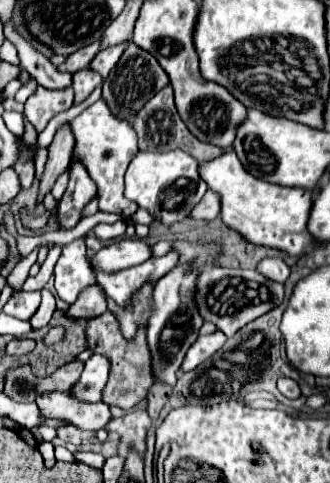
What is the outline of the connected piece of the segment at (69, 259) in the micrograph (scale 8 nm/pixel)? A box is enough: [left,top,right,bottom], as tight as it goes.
[55,237,95,303]

